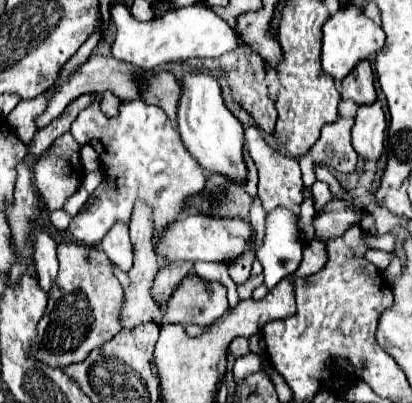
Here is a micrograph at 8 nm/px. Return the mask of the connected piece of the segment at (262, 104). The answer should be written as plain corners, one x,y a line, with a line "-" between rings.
237,37
237,49
227,53
227,55
221,55
221,57
215,57
215,59
189,59
185,63
191,65
193,69
199,69
199,71
223,71
225,77
227,77
227,83
231,87
235,103
241,105
255,119
259,129
263,129
265,133
273,133
275,121
277,121
277,109
275,109
275,103
267,97
265,65
263,65
263,59
257,53
253,53
243,43
241,37

